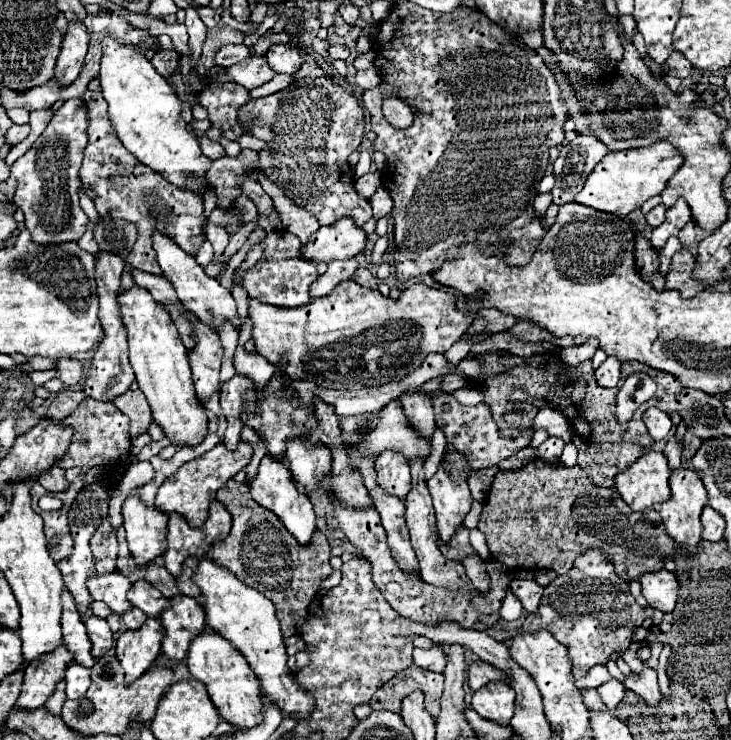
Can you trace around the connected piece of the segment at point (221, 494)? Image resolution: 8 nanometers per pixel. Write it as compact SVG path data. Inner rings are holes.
M229 480L225 488L217 492L217 500L233 516L233 528L227 540L215 544L211 558L221 568L227 568L241 582L245 582L249 588L259 590L275 604L285 638L299 634L299 628L307 618L311 600L317 596L321 582L333 572L333 568L329 566L331 548L325 534L315 530L315 536L311 538L311 544L307 544L307 548L295 544L295 540L291 540L291 534L283 528L283 524L279 524L279 518L273 516L273 512L259 508L259 504L255 504L255 500L251 498L247 484L237 484L235 480Z

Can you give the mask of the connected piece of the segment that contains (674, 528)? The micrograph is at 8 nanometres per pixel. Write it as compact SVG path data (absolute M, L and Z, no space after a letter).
M677 468L669 476L669 486L671 486L671 498L659 506L659 514L663 518L663 524L667 528L667 534L675 540L681 542L687 550L695 552L697 542L701 540L701 522L699 516L703 508L707 506L707 490L703 488L703 482L699 474L693 468Z

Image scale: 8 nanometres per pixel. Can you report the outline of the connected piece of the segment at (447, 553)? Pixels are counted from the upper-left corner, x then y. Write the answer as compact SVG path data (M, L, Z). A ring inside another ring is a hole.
M459 528L459 532L455 532L455 540L451 540L451 544L443 544L439 540L439 548L445 558L455 560L455 562L463 562L467 556L475 554L473 546L469 544L469 530L467 528Z

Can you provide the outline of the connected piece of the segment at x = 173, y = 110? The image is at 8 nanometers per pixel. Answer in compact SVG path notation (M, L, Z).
M103 38L101 42L103 46L103 58L101 58L101 92L105 96L105 100L109 102L109 118L117 130L119 140L123 142L123 146L145 166L149 166L151 170L159 172L165 180L169 180L173 186L181 188L181 190L191 190L187 188L187 178L193 176L195 180L201 182L201 188L195 190L197 194L205 194L209 192L213 186L207 182L207 170L211 160L201 152L199 146L199 138L187 130L187 122L181 116L181 100L177 98L175 90L169 86L169 82L157 74L157 70L153 68L153 64L145 58L143 52L137 52L135 48L127 48L117 44L117 40L113 38Z

